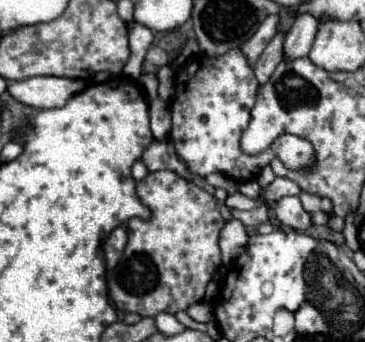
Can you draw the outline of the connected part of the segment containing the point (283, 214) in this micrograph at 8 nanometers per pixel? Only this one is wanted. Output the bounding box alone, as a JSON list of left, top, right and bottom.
[276,197,312,231]

